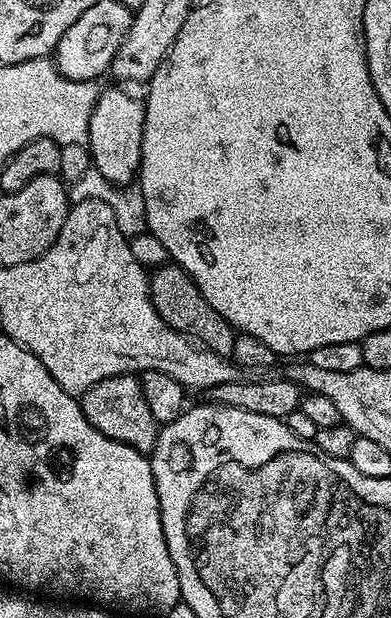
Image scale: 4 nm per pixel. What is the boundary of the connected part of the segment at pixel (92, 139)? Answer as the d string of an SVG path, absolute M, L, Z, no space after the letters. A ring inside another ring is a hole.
M127 88L104 89L99 94L93 114L90 115L87 147L92 154L94 169L100 172L115 186L128 187L133 184L134 178L140 171L142 159L142 131L144 130L144 101L136 98L134 94L127 93Z

